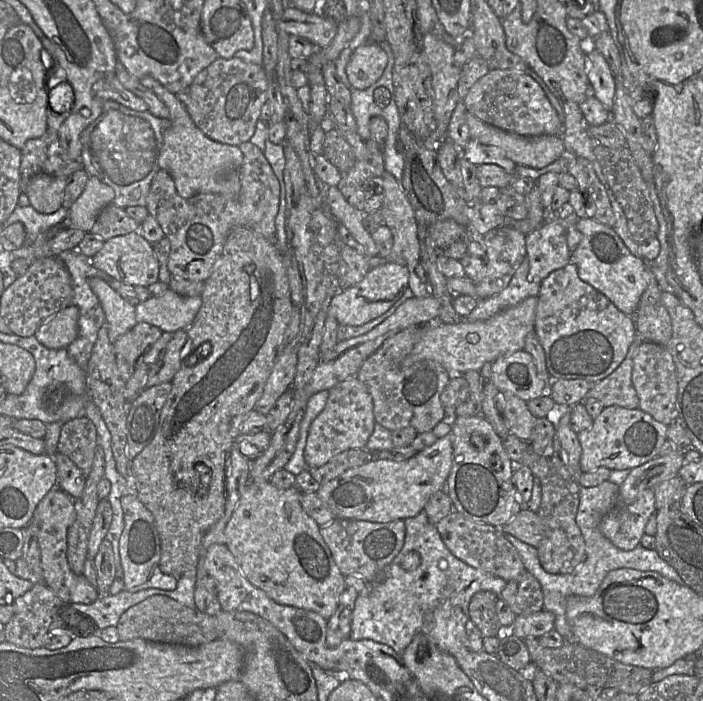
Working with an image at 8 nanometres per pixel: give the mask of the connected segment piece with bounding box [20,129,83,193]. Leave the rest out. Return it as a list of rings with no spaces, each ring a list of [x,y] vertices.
[[[47,129],[39,138],[29,139],[20,149],[20,187],[22,193],[37,174],[68,177],[82,169],[82,161],[71,160],[61,147],[58,131]]]

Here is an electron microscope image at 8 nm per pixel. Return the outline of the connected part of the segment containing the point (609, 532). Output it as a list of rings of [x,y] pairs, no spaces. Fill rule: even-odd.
[[[652,489],[641,491],[631,504],[618,504],[601,520],[599,529],[617,548],[630,551],[640,545],[645,526],[655,513]]]

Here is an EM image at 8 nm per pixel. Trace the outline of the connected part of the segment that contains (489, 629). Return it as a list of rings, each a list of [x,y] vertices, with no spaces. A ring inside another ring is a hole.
[[[491,591],[475,593],[469,603],[469,616],[484,638],[495,637],[504,632],[497,614],[497,601],[500,596]]]

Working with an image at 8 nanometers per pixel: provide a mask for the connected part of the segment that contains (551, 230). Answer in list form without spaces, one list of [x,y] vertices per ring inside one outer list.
[[[561,220],[545,222],[526,235],[526,252],[530,261],[527,280],[541,283],[551,272],[571,262],[565,223]]]

